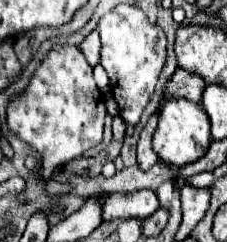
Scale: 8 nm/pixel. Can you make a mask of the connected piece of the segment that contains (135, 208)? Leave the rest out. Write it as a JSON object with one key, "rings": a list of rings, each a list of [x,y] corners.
{"rings":[[[137,191],[137,193],[115,193],[103,195],[103,219],[147,219],[151,213],[159,209],[159,199],[155,191]]]}

